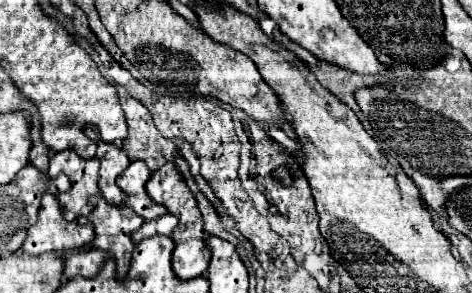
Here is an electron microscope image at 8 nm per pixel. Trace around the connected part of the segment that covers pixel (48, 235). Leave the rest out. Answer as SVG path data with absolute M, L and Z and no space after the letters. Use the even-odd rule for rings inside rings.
M44 193L38 213L38 223L28 229L28 237L22 245L22 251L28 255L42 255L48 251L66 251L78 249L94 239L92 223L80 225L76 221L66 221L60 211L56 195Z

